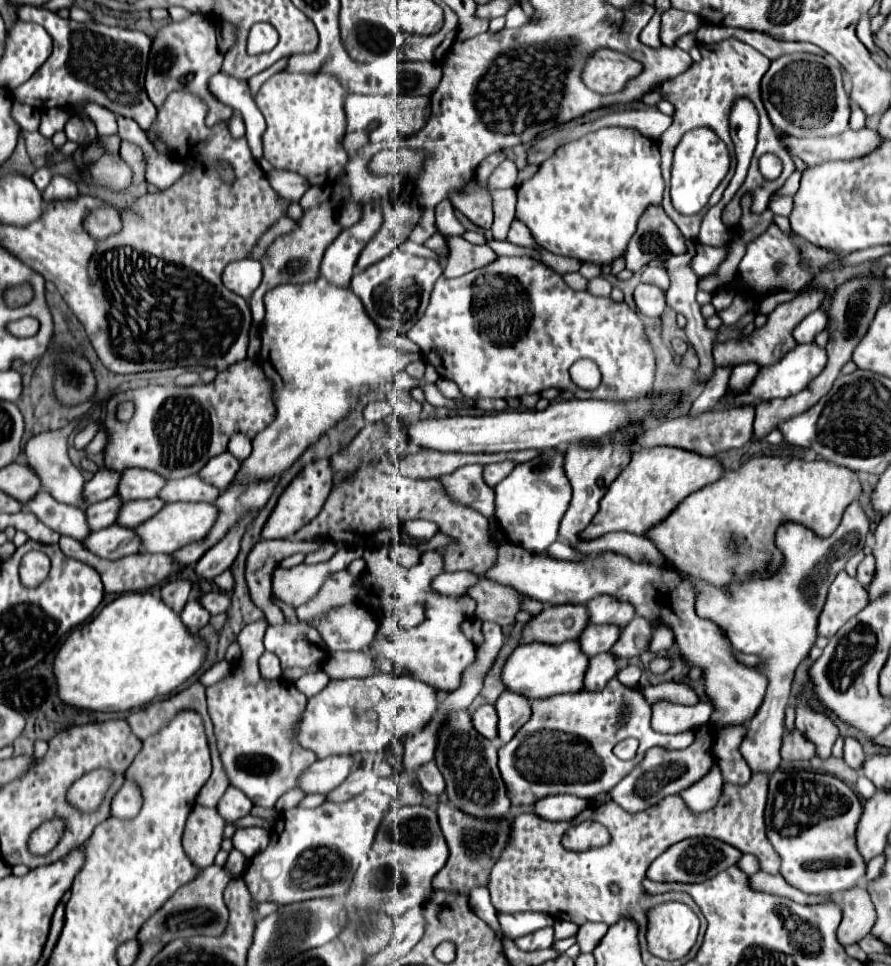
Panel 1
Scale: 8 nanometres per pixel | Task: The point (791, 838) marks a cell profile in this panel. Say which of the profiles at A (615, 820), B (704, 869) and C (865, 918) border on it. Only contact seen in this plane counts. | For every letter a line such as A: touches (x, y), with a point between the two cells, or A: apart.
A: touches (765, 826)
B: apart
C: touches (849, 888)

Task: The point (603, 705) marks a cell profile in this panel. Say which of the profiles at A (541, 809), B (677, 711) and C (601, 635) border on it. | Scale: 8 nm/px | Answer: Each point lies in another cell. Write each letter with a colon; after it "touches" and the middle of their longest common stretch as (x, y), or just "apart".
A: touches (558, 794)
B: touches (662, 732)
C: apart

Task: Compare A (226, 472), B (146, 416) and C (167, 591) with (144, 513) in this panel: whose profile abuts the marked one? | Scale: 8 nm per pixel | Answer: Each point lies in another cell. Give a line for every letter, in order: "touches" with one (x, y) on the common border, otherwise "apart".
A: apart
B: apart
C: apart

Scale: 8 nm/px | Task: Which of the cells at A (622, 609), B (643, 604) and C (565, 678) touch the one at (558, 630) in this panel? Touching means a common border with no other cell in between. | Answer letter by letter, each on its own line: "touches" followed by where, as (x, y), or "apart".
A: touches (588, 613)
B: touches (565, 603)
C: touches (548, 642)

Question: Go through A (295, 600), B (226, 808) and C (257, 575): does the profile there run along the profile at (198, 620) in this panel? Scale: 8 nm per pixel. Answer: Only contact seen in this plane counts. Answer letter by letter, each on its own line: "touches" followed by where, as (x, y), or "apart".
A: apart
B: apart
C: apart

